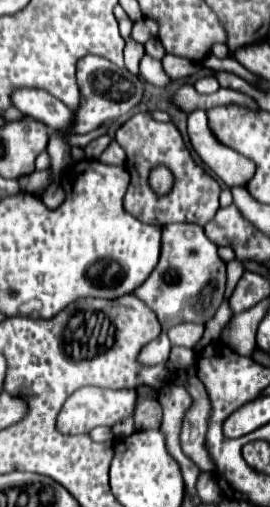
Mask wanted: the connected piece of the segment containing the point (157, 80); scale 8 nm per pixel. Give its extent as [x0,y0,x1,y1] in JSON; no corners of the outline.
[139,55,171,87]

